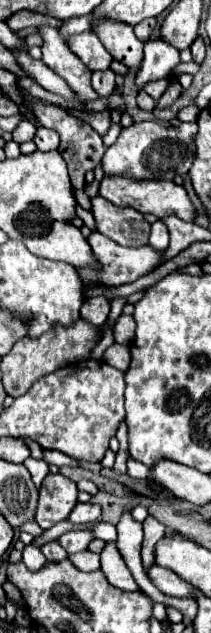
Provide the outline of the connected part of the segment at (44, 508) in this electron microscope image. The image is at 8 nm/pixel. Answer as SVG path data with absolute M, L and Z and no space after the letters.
M48 473L40 487L40 501L36 511L36 523L42 529L50 529L58 521L70 515L70 509L78 501L78 487L62 473Z

